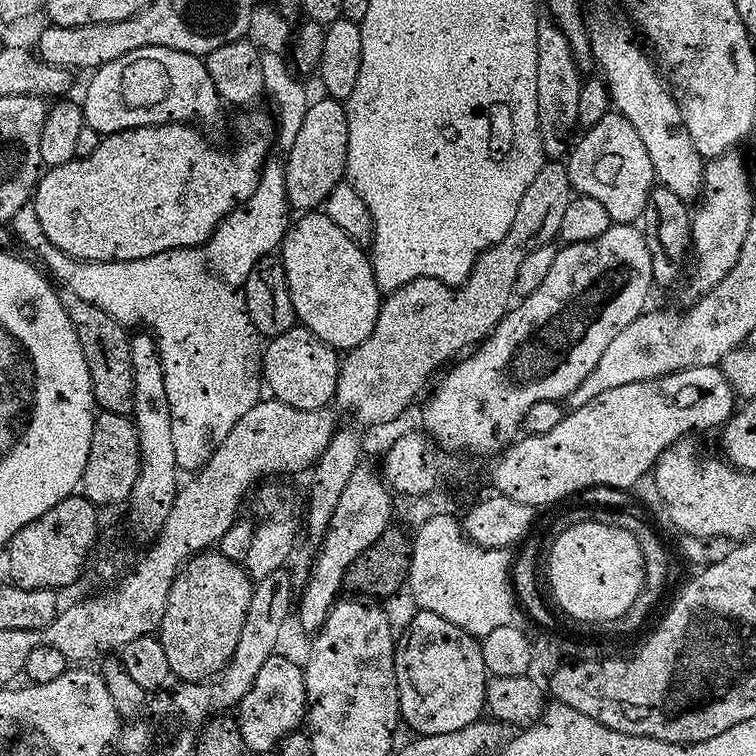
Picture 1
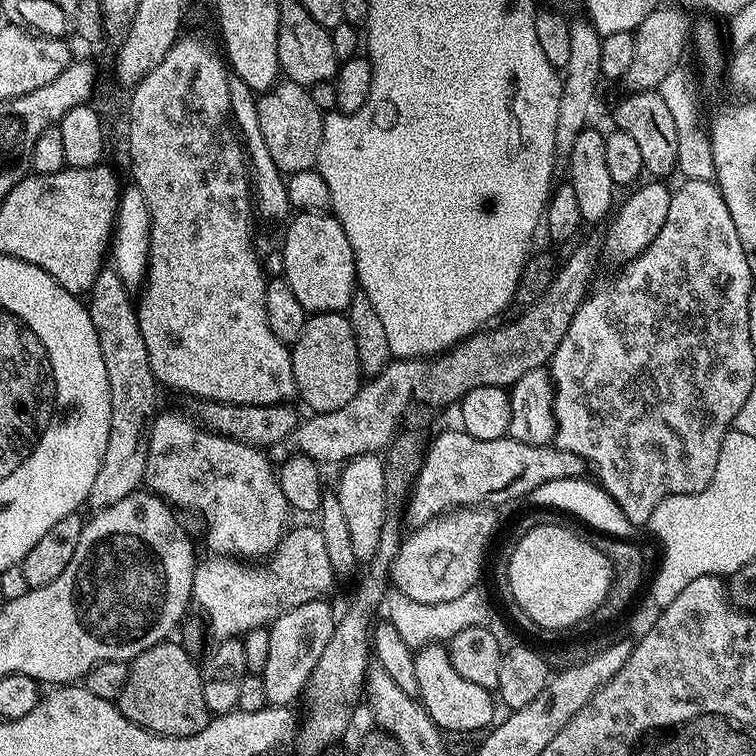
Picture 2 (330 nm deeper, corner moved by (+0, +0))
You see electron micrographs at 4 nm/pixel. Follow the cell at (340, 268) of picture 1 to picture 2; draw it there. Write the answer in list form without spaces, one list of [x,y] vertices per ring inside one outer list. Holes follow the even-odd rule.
[[[301,212],[287,221],[288,229],[284,232],[284,272],[282,279],[294,290],[298,302],[302,302],[305,312],[344,312],[358,288],[356,279],[356,259],[350,250],[350,238],[346,238],[346,230],[328,212]]]

